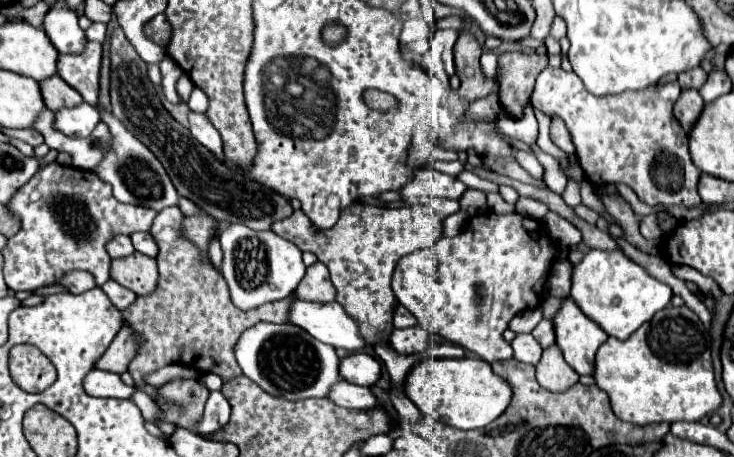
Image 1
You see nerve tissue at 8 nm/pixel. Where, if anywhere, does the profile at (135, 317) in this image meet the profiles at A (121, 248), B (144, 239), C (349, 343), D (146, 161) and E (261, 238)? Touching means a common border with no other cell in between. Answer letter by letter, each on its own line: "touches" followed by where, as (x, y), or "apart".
A: apart
B: touches (155, 242)
C: touches (288, 309)
D: touches (167, 207)
E: touches (252, 308)

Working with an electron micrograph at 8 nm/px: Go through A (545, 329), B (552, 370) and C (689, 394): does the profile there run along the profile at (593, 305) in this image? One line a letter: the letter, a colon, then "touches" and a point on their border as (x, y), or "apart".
A: apart
B: apart
C: touches (639, 327)

